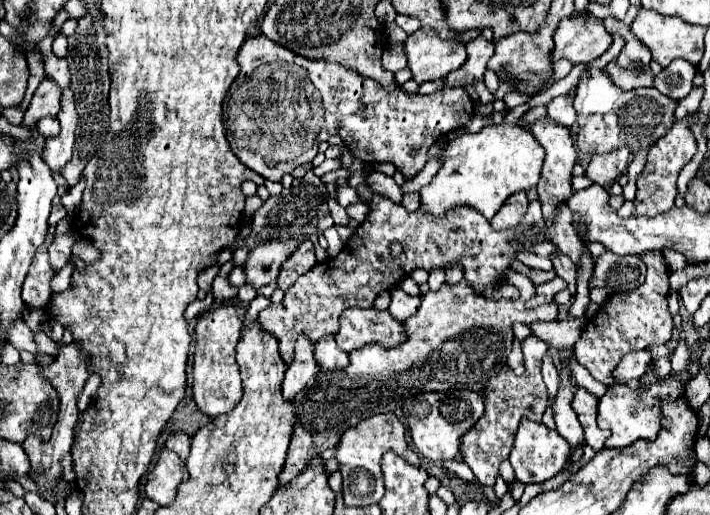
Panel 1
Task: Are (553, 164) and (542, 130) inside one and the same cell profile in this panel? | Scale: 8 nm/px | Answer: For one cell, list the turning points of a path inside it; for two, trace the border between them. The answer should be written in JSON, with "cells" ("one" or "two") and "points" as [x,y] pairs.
{"cells":"one","points":[[551,161]]}

